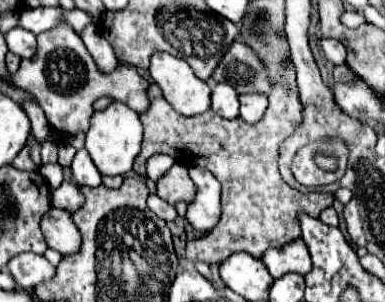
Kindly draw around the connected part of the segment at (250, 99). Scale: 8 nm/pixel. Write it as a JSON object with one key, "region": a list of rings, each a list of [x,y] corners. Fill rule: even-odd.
{"region":[[[260,93],[240,95],[240,117],[250,125],[254,125],[262,119],[266,107],[268,107],[266,95],[260,95]]]}

